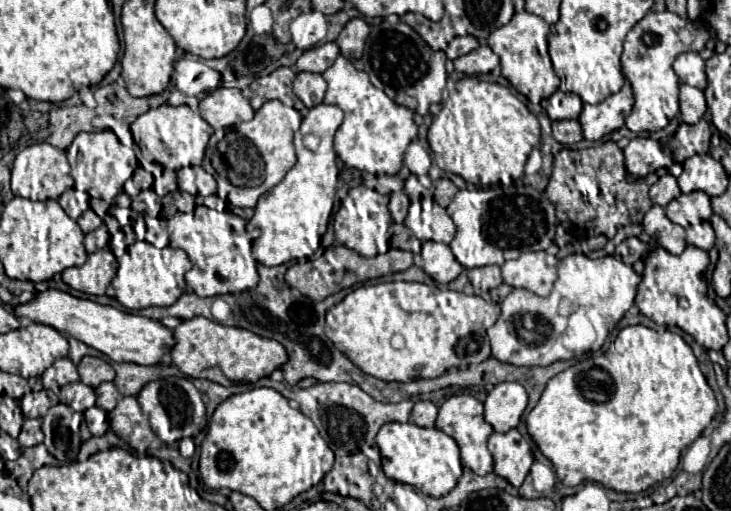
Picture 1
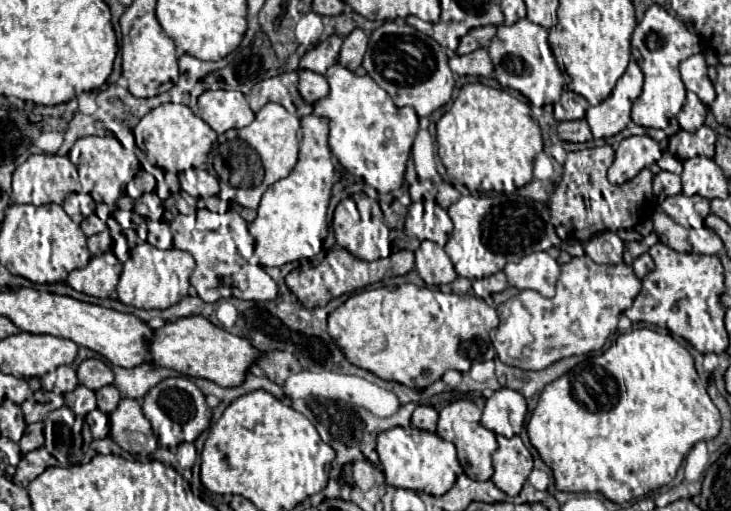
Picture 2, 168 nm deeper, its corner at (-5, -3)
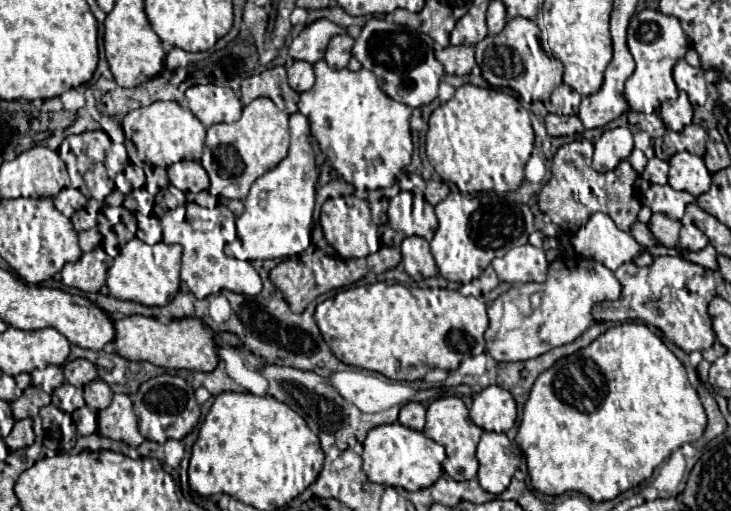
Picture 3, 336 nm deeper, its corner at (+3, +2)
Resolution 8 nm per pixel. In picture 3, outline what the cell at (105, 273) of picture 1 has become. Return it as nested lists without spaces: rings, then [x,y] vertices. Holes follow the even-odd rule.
[[[95,248],[93,252],[83,254],[77,262],[63,266],[61,270],[63,284],[84,293],[99,292],[105,286],[109,266],[111,266],[109,254],[103,248]]]

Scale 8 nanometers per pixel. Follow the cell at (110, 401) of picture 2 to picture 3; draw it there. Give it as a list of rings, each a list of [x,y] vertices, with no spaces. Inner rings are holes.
[[[93,380],[91,384],[87,384],[83,388],[83,392],[85,392],[85,402],[91,412],[99,412],[99,410],[107,408],[113,398],[111,388],[103,380]]]

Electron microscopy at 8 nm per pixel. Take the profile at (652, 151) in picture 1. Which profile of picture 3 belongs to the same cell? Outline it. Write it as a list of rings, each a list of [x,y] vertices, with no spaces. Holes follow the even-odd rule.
[[[613,128],[603,132],[603,136],[595,142],[593,168],[597,172],[607,172],[617,168],[621,160],[627,160],[633,152],[633,132],[629,128]]]

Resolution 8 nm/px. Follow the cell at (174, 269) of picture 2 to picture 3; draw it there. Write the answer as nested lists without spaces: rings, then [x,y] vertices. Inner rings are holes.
[[[139,238],[129,240],[113,260],[113,266],[107,272],[109,294],[119,300],[131,300],[145,306],[165,306],[179,292],[181,280],[181,256],[183,248],[179,244],[157,242],[153,246],[141,242]]]

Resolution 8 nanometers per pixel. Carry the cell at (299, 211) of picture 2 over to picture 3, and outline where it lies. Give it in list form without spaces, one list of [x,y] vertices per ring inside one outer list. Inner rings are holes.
[[[303,114],[289,116],[289,154],[267,174],[257,178],[245,198],[245,212],[236,219],[237,239],[225,246],[225,254],[243,261],[285,258],[303,252],[311,242],[313,204],[317,188],[317,164],[311,146],[309,120]]]

